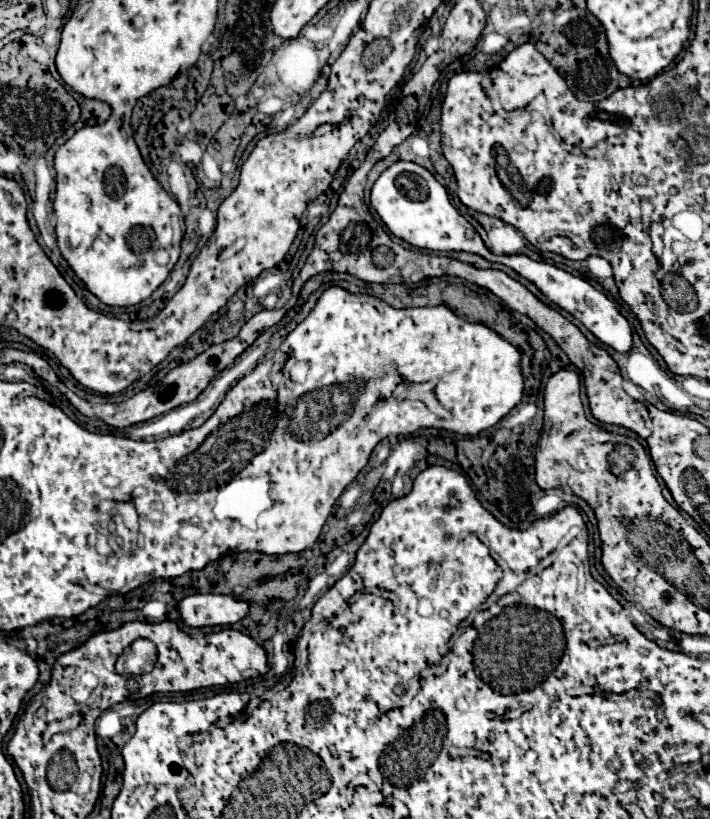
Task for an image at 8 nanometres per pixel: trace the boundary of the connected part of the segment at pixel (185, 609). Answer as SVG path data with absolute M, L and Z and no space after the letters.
M193 594L177 602L177 612L183 626L231 626L249 612L249 604L221 594Z

